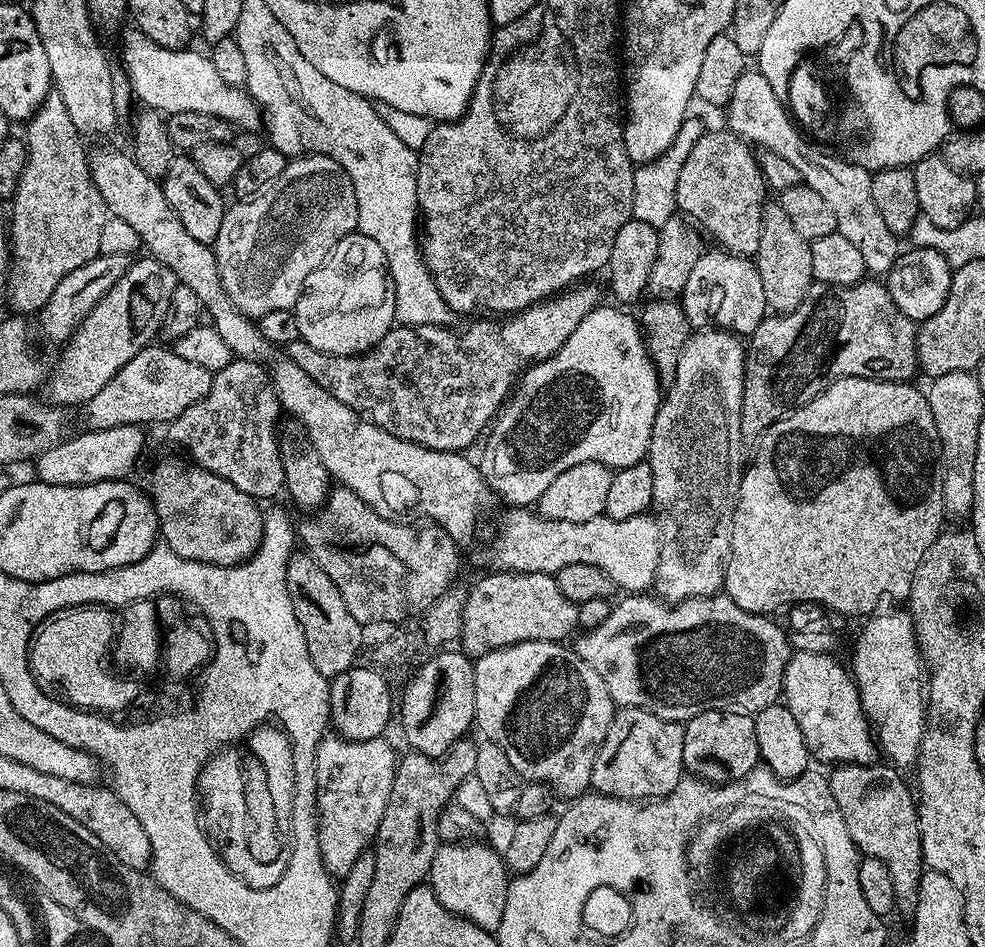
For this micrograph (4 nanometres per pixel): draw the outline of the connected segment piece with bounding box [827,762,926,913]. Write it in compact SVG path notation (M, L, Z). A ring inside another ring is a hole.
M883 763L835 765L827 773L828 785L838 802L838 810L842 810L842 818L846 818L850 838L854 838L864 856L886 862L894 878L897 909L911 913L916 906L920 875L926 871L920 841L920 813L913 789L904 785L895 767Z

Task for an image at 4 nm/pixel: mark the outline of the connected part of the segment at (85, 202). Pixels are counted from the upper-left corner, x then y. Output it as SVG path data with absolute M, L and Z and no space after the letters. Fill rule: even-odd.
M49 92L26 128L28 133L22 136L26 149L24 169L10 197L12 228L6 295L16 314L38 313L64 275L101 255L102 226L110 217L90 174L85 141L57 92Z

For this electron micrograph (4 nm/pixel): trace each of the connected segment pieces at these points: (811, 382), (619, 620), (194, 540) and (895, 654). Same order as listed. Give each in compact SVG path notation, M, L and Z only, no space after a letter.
M865 278L861 280L860 283L851 284L850 286L834 286L833 284L818 284L814 282L810 286L806 298L802 298L802 302L797 308L783 314L765 315L762 323L750 334L750 339L747 341L744 354L744 389L742 390L742 414L740 415L741 441L759 441L760 437L768 431L770 426L774 426L783 416L793 412L795 408L800 408L806 402L813 400L816 395L823 392L825 388L829 388L833 382L840 380L843 376L857 376L858 378L870 378L871 380L898 380L901 382L908 382L913 379L912 375L917 375L917 321L911 320L906 314L902 314L902 310L898 310L898 306L894 306L894 302L890 298L887 287L885 287L881 281L879 284L876 280L879 279Z
M628 594L623 599L621 604L617 603L613 607L610 618L606 618L606 622L581 631L575 637L576 644L574 643L574 650L583 658L586 666L594 666L594 670L598 670L602 682L606 682L613 705L620 708L641 708L650 714L658 714L658 718L663 720L687 722L693 720L698 714L709 712L711 708L728 710L735 706L741 712L755 714L781 699L784 691L784 671L794 649L789 643L789 633L783 627L780 629L772 618L758 612L742 610L742 606L738 606L726 594L693 596L687 600L680 600L677 604L669 604L652 594Z
M160 460L156 464L156 469L152 472L152 488L150 487L150 495L152 504L156 508L156 523L163 543L168 544L170 550L174 550L174 554L178 554L182 558L190 558L194 562L206 562L214 566L234 566L235 564L246 562L256 553L264 537L264 512L262 511L261 505L250 494L238 490L238 486L226 482L226 478L222 478L218 474L214 474L210 470L199 466L191 467L192 468L187 468L180 460Z
M877 611L863 621L865 624L852 648L850 671L879 751L883 755L885 752L897 769L904 770L907 764L915 765L920 759L926 719L926 669L920 659L920 647L916 644L911 612L884 611Z

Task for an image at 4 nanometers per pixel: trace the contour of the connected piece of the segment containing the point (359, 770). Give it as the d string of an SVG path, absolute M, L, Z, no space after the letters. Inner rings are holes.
M328 734L316 751L316 833L324 865L333 877L343 878L350 866L358 862L360 855L369 851L382 822L382 814L386 814L386 802L390 802L390 786L394 786L394 774L398 763L398 752L386 741L384 738L347 740L344 736Z

